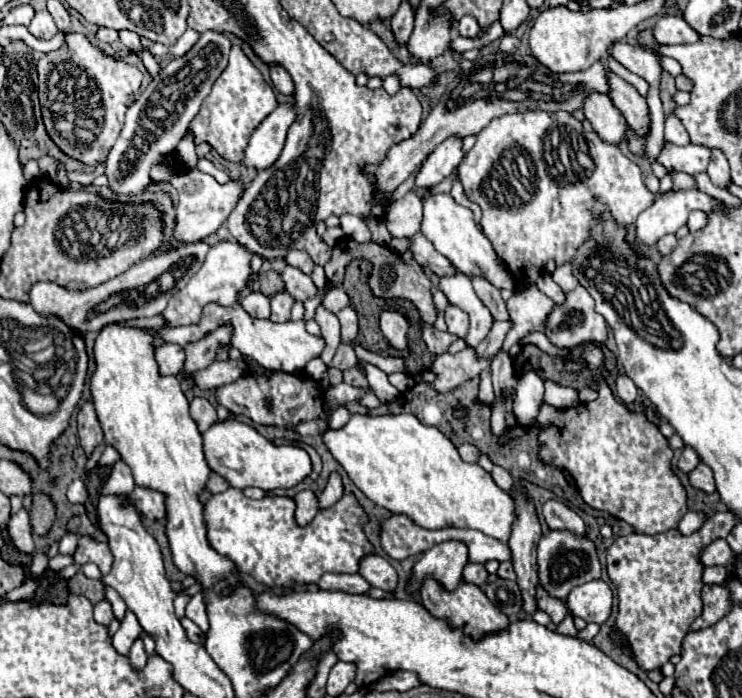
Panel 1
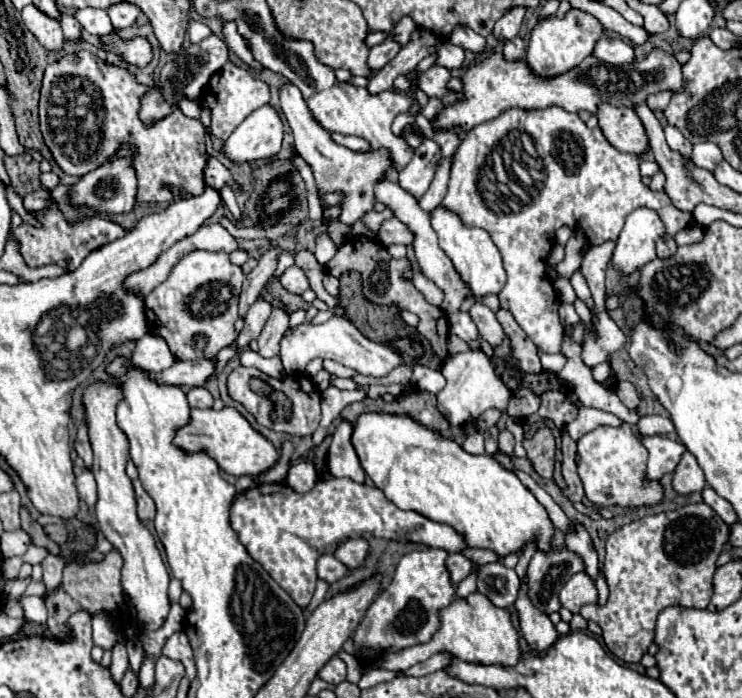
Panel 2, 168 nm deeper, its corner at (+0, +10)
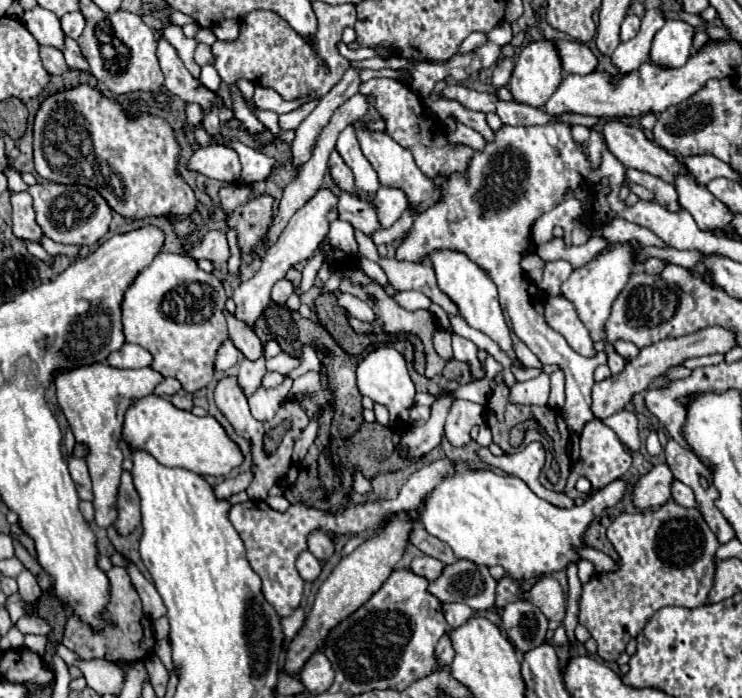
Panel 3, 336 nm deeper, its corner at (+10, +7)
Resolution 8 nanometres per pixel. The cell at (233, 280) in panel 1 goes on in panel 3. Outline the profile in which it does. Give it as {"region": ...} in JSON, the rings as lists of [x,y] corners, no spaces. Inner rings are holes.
{"region":[[[160,252],[154,258],[154,262],[138,274],[134,284],[124,294],[122,322],[124,322],[126,342],[138,344],[138,346],[146,348],[148,352],[152,352],[154,370],[158,370],[164,376],[172,376],[172,378],[180,380],[182,388],[186,392],[196,392],[212,380],[216,352],[222,346],[222,342],[228,338],[226,316],[224,316],[226,300],[228,300],[228,296],[224,292],[222,282],[214,274],[200,270],[198,262],[194,258],[182,256],[182,254]]]}

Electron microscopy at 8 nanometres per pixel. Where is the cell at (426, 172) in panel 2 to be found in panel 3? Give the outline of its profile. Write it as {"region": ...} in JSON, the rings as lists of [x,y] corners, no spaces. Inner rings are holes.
{"region":[[[382,186],[374,198],[374,206],[376,206],[376,214],[380,218],[382,228],[390,228],[408,208],[408,196],[400,188]]]}

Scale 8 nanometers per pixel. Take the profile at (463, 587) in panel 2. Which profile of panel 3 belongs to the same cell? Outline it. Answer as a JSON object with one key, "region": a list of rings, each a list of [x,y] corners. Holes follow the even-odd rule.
{"region":[[[452,602],[452,604],[444,604],[444,616],[448,620],[448,626],[450,630],[464,624],[470,616],[474,614],[472,608],[468,608],[466,604],[458,604],[458,602]]]}

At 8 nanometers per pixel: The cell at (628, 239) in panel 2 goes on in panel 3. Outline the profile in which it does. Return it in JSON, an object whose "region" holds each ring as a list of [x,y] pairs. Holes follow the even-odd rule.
{"region":[[[636,240],[616,242],[612,244],[612,252],[602,252],[590,264],[574,270],[572,276],[562,284],[562,296],[574,304],[580,320],[588,326],[592,340],[602,340],[602,328],[610,316],[610,308],[626,286],[630,274],[636,270],[636,264],[632,264],[632,248],[638,246],[640,244]]]}

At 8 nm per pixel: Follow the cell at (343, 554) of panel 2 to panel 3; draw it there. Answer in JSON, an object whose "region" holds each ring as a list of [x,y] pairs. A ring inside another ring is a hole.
{"region":[[[312,532],[312,534],[308,536],[308,550],[310,550],[320,562],[326,562],[328,558],[334,556],[334,540],[328,538],[328,534]]]}

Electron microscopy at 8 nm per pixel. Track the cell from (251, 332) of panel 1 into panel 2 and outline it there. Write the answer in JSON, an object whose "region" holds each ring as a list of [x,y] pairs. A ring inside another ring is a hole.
{"region":[[[334,315],[322,325],[306,323],[306,325],[296,327],[294,331],[286,331],[282,345],[280,345],[280,359],[288,375],[304,373],[304,367],[308,365],[308,361],[316,357],[334,359],[342,363],[344,367],[350,367],[368,377],[386,377],[394,367],[406,365],[406,357],[398,349],[366,339],[346,317],[340,317],[340,315]]]}

